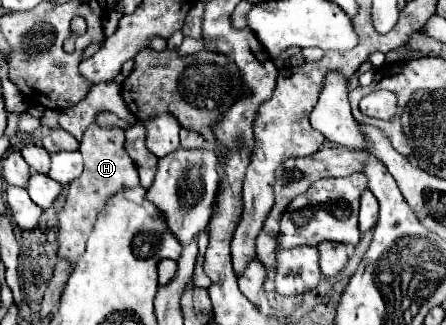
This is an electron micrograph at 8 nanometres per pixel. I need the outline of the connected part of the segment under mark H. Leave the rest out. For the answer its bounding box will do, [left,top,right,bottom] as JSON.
[57,121,139,263]

